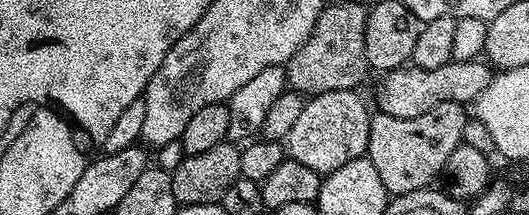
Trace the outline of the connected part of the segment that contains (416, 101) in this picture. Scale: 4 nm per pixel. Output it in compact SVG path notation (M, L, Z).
M481 59L451 62L439 65L439 69L419 69L412 65L396 67L394 71L384 72L377 83L377 108L383 115L391 117L420 117L427 109L444 103L472 104L474 99L487 89L491 78L488 62Z

